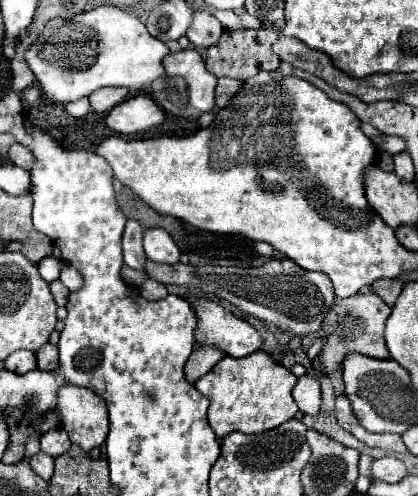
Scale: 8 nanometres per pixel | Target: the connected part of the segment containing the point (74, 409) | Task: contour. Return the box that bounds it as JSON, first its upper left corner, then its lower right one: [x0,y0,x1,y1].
[55,384,109,452]

